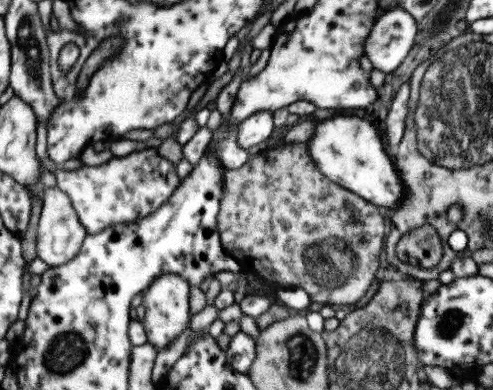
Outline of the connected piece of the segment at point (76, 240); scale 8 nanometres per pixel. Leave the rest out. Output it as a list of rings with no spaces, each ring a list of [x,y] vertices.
[[[45,187],[42,199],[42,211],[39,221],[37,221],[39,229],[37,229],[36,251],[39,259],[54,268],[71,261],[79,253],[87,231],[78,220],[68,195],[59,188]]]

